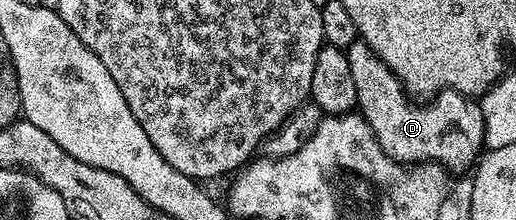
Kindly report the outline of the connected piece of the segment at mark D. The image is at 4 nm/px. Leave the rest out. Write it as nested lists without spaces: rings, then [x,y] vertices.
[[[360,38],[348,48],[346,58],[355,82],[356,111],[371,126],[379,146],[391,159],[407,165],[440,164],[457,174],[478,163],[486,142],[485,120],[476,99],[445,90],[431,102],[414,102],[400,78]]]

